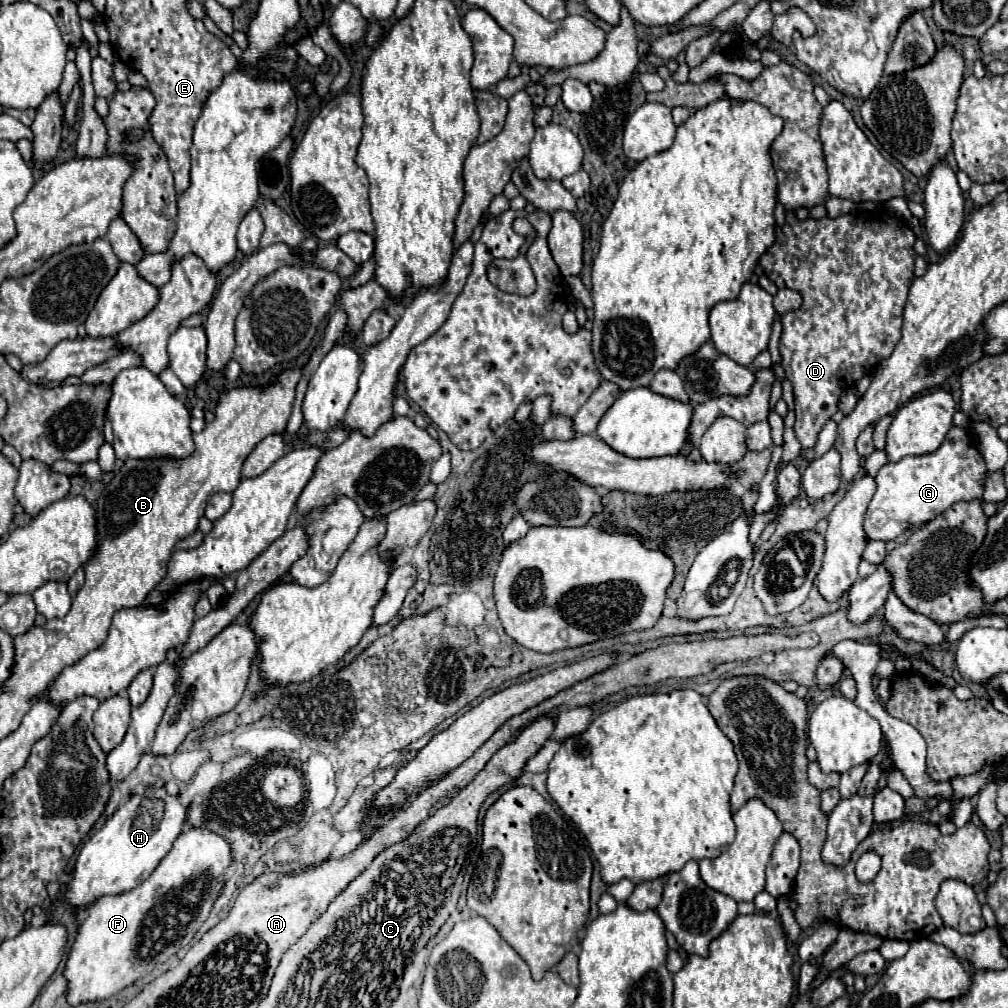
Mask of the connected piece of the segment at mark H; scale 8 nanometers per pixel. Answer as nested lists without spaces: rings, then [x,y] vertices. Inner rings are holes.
[[[150,787],[144,795],[132,795],[130,801],[118,807],[106,825],[80,849],[66,899],[80,909],[102,895],[124,893],[146,881],[182,833],[186,811],[188,809],[180,803],[180,797],[168,795],[164,789]]]

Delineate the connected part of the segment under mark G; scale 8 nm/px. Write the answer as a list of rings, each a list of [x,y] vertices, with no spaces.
[[[952,427],[940,449],[930,455],[904,457],[898,463],[886,463],[876,475],[876,493],[864,517],[868,539],[896,539],[906,529],[932,521],[956,501],[982,499],[984,475],[984,461],[974,447],[972,433],[964,427]]]

